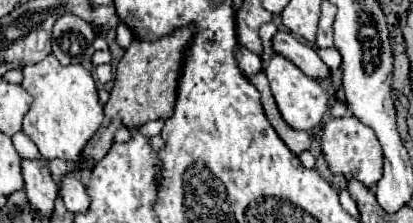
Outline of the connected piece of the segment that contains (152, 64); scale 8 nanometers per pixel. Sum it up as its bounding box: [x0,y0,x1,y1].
[75,26,195,170]

